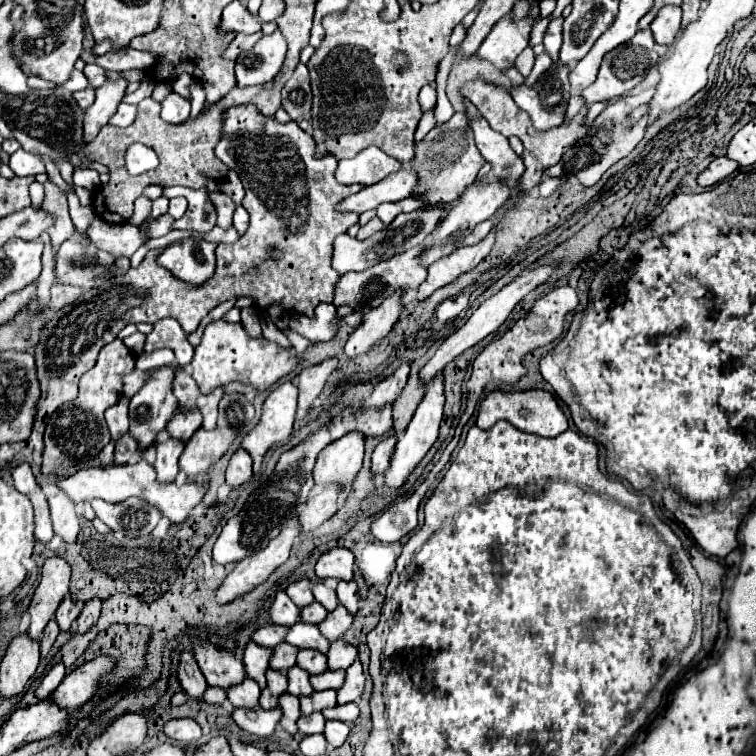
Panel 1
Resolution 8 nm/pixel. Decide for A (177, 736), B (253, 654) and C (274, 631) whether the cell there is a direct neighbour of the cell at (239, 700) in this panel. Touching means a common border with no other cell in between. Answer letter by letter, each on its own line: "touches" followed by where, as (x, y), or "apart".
A: apart
B: touches (254, 681)
C: apart

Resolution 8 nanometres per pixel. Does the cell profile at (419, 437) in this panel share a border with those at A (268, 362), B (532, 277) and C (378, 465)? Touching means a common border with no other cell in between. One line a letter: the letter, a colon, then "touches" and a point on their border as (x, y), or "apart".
A: apart
B: touches (433, 379)
C: touches (392, 454)

